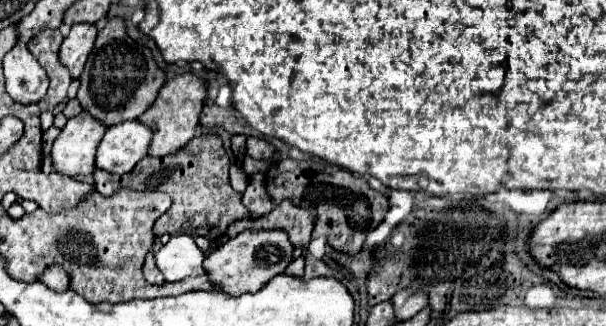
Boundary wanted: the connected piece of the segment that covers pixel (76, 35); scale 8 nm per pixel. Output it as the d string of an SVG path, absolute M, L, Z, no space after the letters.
M74 24L70 28L70 34L64 38L60 52L58 52L58 60L62 66L68 68L70 76L74 80L80 78L82 68L88 60L88 54L94 48L94 40L96 40L96 26L94 24Z

